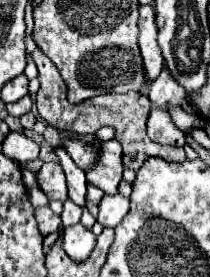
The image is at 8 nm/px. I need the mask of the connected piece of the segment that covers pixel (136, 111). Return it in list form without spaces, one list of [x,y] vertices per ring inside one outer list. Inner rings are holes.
[[[40,49],[32,51],[32,61],[36,63],[36,67],[40,71],[40,77],[38,77],[40,89],[36,93],[36,109],[38,109],[40,119],[44,119],[46,123],[50,123],[58,129],[80,133],[80,135],[94,133],[98,127],[104,127],[104,125],[114,127],[116,139],[120,139],[120,143],[124,147],[124,167],[126,169],[138,171],[142,167],[142,163],[150,157],[160,157],[160,159],[172,161],[172,163],[182,163],[186,160],[186,154],[182,147],[160,145],[148,139],[148,135],[146,135],[146,119],[150,115],[148,95],[144,95],[140,91],[130,91],[124,95],[112,93],[112,95],[100,95],[96,99],[90,99],[88,103],[72,105],[66,99],[66,85],[64,85],[60,73],[56,71],[56,67],[52,65],[52,61]]]

